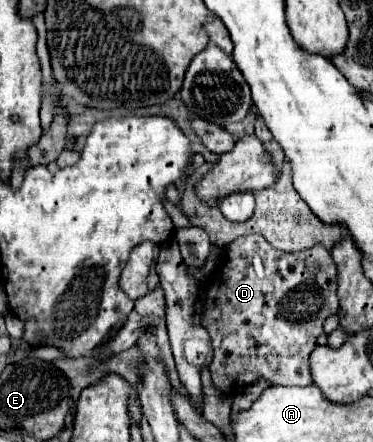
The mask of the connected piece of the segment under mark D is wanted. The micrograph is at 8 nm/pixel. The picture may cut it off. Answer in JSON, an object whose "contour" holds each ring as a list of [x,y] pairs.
{"contour":[[[249,234],[227,244],[223,254],[223,264],[205,292],[201,308],[203,328],[209,332],[213,344],[213,360],[209,364],[213,386],[225,394],[237,394],[259,378],[267,380],[269,386],[311,384],[309,354],[317,346],[323,322],[339,312],[337,268],[331,252],[323,244],[301,252],[281,252],[261,234]]]}

